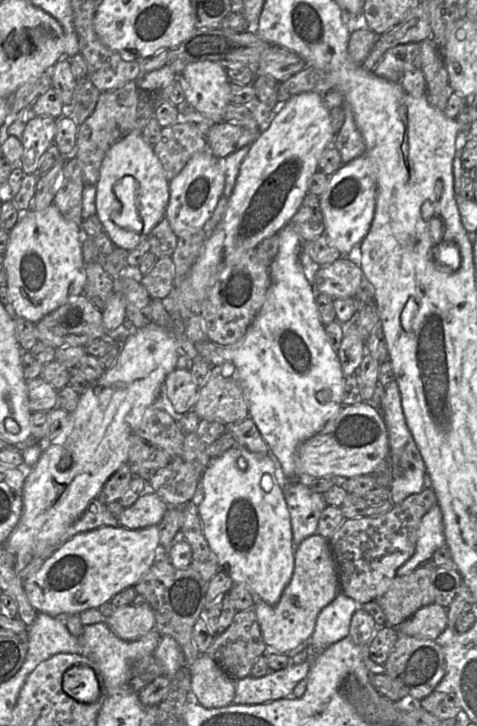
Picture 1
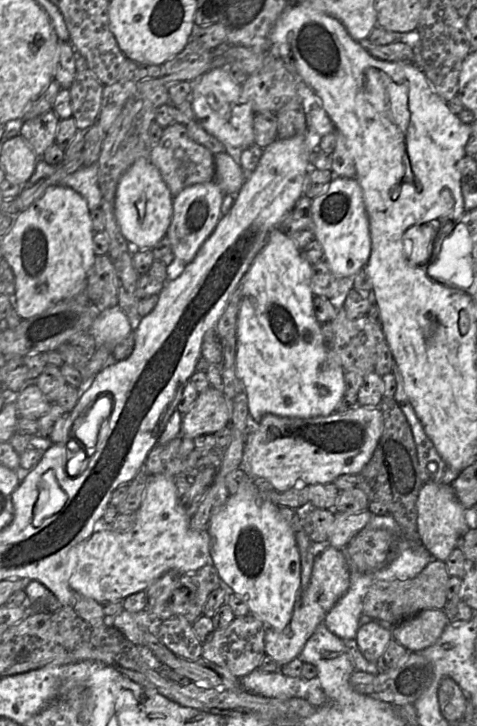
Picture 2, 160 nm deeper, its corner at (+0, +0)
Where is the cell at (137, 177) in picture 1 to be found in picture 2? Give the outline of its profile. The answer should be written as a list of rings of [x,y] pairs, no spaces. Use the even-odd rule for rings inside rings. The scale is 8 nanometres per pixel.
[[[140,158],[122,175],[115,195],[115,214],[121,232],[133,248],[152,249],[167,235],[173,212],[173,196],[150,159]]]

